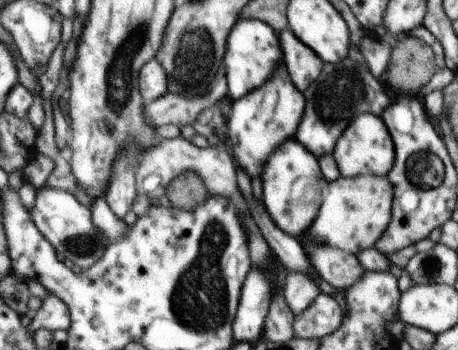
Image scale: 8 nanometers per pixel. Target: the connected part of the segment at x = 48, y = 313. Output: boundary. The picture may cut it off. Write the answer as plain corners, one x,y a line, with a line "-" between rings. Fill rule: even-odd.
50,294
43,300
40,309
33,313
33,319
28,326
28,331
34,334
44,327
55,330
65,330
68,332
71,325
69,308
54,295

